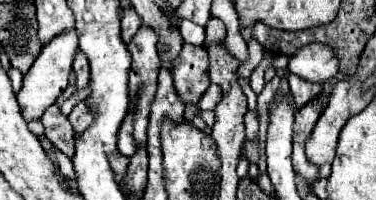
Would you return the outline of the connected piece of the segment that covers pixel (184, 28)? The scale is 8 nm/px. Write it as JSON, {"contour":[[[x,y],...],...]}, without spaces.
{"contour":[[[183,18],[179,24],[179,30],[181,30],[181,36],[185,38],[185,42],[203,46],[203,40],[205,40],[205,28],[203,26],[197,26],[195,22]]]}

